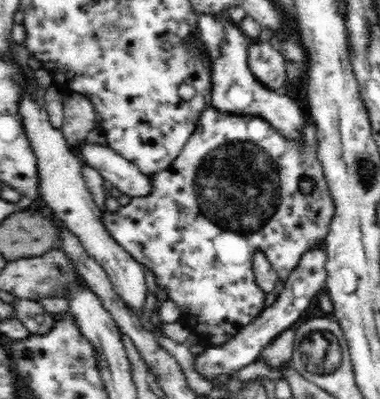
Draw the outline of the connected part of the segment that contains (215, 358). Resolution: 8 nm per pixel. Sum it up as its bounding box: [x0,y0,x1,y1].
[194,243,327,381]

